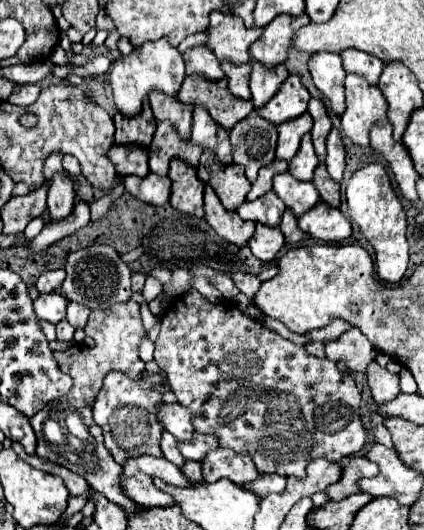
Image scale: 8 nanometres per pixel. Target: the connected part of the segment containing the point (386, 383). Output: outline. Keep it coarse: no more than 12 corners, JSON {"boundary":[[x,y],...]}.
{"boundary":[[370,362],[366,378],[378,406],[400,394],[398,374]]}

